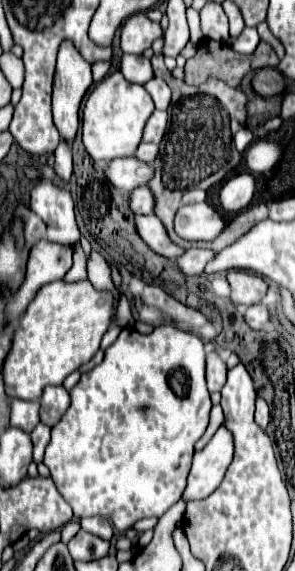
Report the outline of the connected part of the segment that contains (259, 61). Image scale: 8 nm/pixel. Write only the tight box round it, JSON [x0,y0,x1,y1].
[185,40,279,88]

